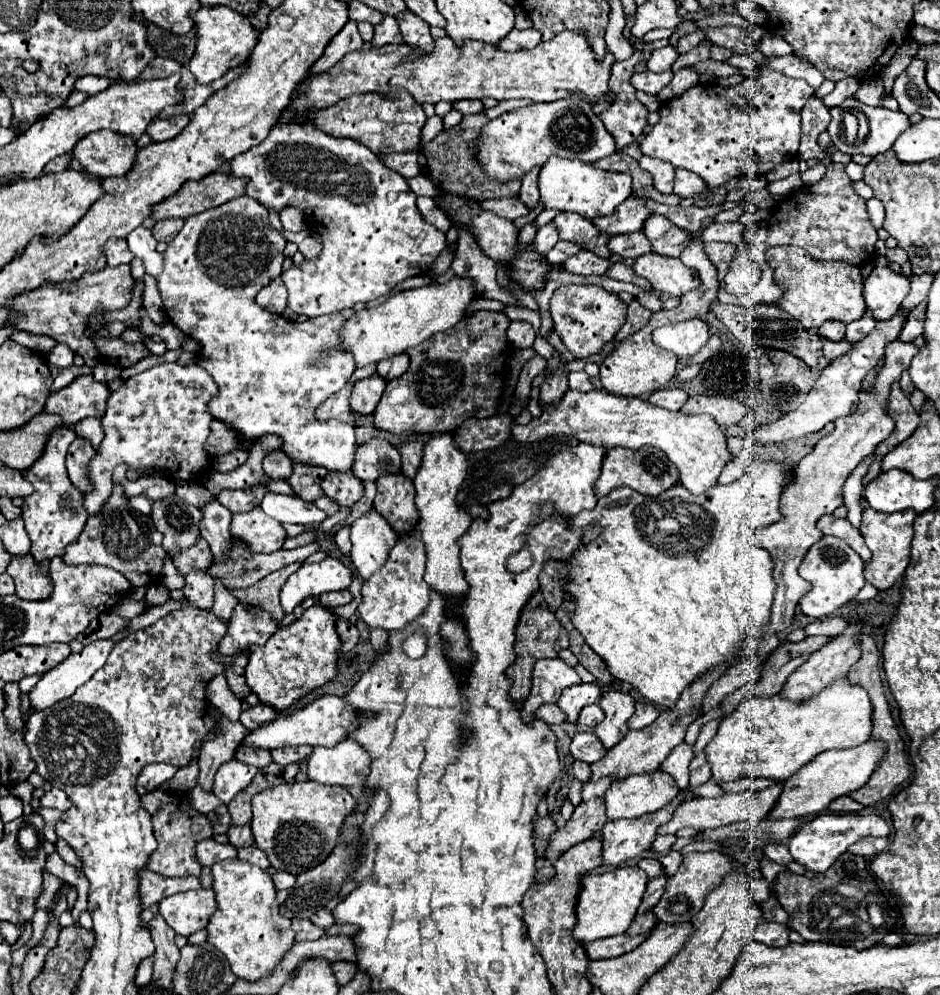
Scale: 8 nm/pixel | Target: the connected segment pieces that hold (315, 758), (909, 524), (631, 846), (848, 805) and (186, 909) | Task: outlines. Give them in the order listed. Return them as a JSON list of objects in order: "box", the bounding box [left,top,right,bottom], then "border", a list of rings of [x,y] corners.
[{"box":[307,738,371,786],"border":[[[351,738],[339,742],[333,748],[317,746],[307,760],[309,778],[321,784],[339,784],[353,786],[367,780],[371,756]]]},{"box":[861,508,915,590],"border":[[[865,508],[863,510],[863,522],[861,522],[861,534],[865,538],[867,548],[873,552],[871,562],[865,566],[865,580],[871,582],[877,590],[887,590],[895,584],[899,576],[903,576],[905,568],[909,566],[909,550],[913,540],[913,520],[915,510],[903,510],[899,514],[879,514],[877,510]]]},{"box":[603,794,683,866],"border":[[[683,794],[655,814],[645,814],[635,820],[607,822],[603,828],[603,864],[621,866],[625,860],[637,858],[641,852],[649,850],[657,838],[657,828],[673,818],[673,812],[681,802]]]},{"box":[829,796,863,812],"border":[[[841,796],[829,804],[829,810],[831,812],[861,812],[863,806],[853,802],[849,796]]]},{"box":[159,890,215,936],"border":[[[189,890],[173,894],[159,904],[159,914],[175,930],[175,934],[191,936],[197,930],[203,930],[215,912],[213,890]]]}]

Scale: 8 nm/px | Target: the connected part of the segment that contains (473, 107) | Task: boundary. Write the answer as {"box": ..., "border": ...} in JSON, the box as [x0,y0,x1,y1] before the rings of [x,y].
{"box":[453,100,483,116],"border":[[[459,100],[453,104],[453,108],[467,116],[467,114],[475,114],[475,112],[483,110],[483,104],[481,104],[481,100]]]}

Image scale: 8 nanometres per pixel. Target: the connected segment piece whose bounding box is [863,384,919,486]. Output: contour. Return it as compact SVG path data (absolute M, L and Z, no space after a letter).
M893 384L891 394L889 394L889 406L891 406L891 414L895 418L895 432L891 432L891 436L883 442L879 442L877 450L875 450L875 458L869 466L869 472L863 478L863 486L867 486L867 482L875 480L881 474L881 458L893 450L897 444L901 444L903 440L907 440L919 426L919 412L911 406L909 398L901 392L899 384Z

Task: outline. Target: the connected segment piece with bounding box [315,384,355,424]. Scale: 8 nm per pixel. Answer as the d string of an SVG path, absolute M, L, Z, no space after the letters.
M345 384L337 394L329 396L317 410L315 410L315 416L319 420L329 420L329 418L337 418L337 420L343 420L343 422L349 422L353 424L355 422L355 416L353 416L353 410L349 406L349 394L353 390L353 384Z

